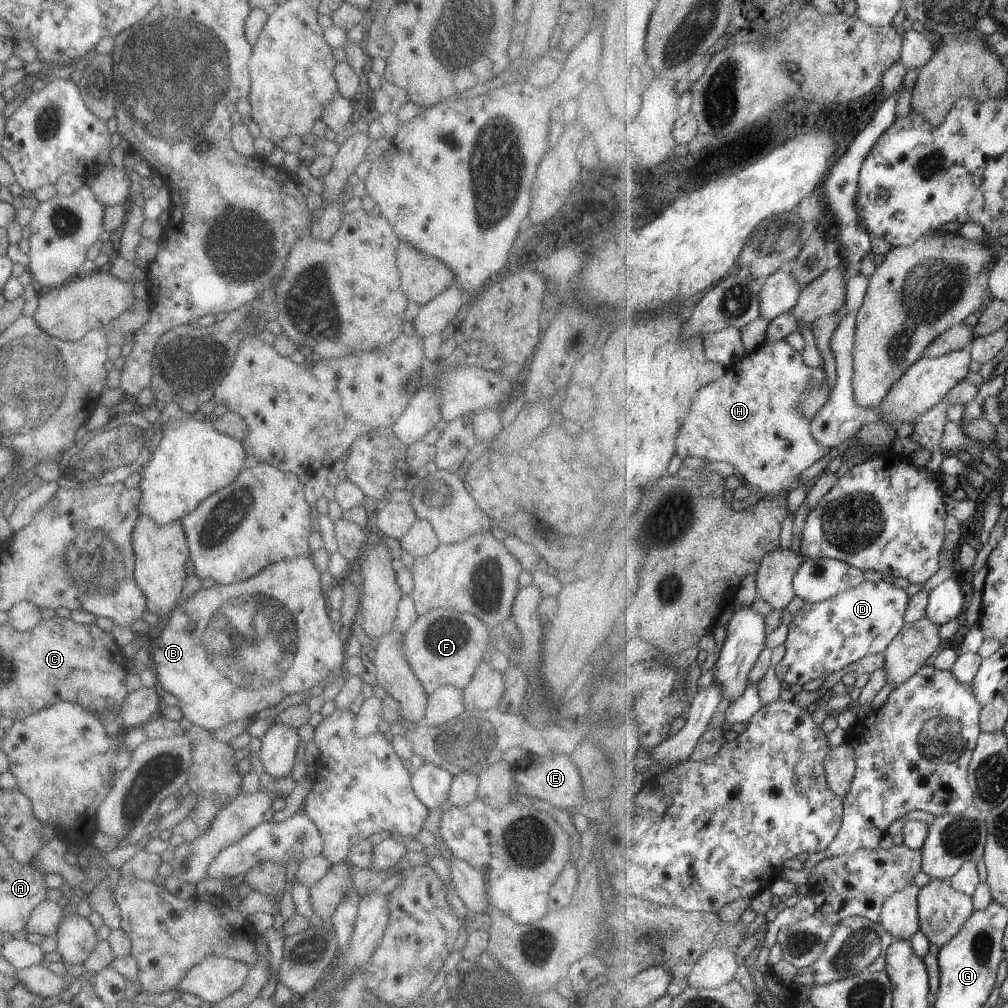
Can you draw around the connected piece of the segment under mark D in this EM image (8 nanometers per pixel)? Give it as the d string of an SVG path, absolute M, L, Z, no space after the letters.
M863 581L862 585L837 593L827 600L818 603L805 602L789 624L790 633L784 644L784 657L774 668L779 678L786 686L798 684L801 687L811 680L824 680L867 655L883 654L908 621L907 607L911 597L908 592L897 588L893 583Z

